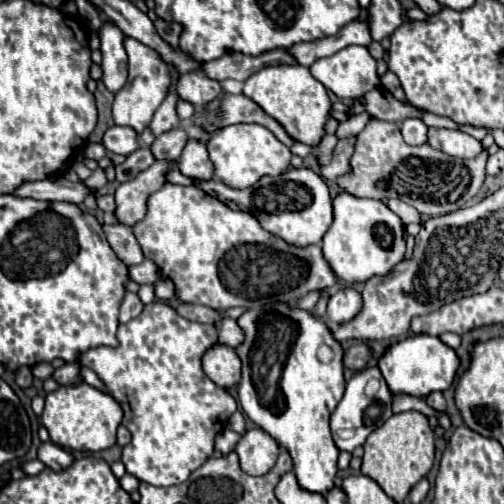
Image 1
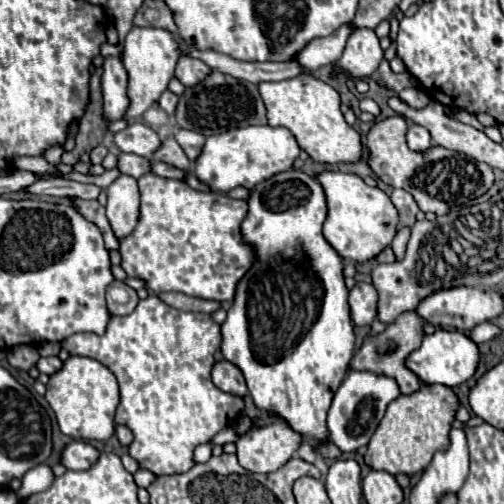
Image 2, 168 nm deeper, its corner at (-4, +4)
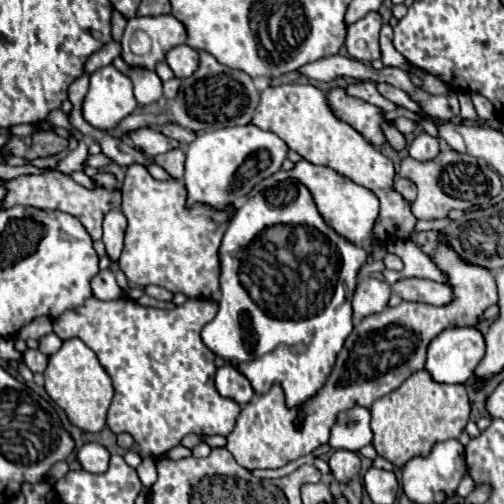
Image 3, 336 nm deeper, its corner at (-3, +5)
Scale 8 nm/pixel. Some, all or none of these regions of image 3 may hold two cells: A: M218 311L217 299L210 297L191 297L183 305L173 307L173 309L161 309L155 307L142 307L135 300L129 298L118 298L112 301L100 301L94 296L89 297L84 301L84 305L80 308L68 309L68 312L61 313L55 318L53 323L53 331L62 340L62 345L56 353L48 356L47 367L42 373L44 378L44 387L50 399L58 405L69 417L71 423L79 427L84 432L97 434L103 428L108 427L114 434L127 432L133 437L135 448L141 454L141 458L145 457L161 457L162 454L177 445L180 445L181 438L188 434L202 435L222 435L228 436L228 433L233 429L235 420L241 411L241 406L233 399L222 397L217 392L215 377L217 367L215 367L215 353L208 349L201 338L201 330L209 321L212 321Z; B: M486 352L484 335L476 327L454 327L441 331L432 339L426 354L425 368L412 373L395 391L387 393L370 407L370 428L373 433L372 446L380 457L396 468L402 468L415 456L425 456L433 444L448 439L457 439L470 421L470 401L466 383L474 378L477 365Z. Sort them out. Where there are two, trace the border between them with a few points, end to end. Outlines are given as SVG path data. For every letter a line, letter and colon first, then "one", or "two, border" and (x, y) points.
A: two, border (62, 340), (78, 336), (92, 350), (108, 374), (113, 393), (105, 416), (107, 426)
B: two, border (426, 368), (428, 373), (438, 382), (462, 383), (464, 385)

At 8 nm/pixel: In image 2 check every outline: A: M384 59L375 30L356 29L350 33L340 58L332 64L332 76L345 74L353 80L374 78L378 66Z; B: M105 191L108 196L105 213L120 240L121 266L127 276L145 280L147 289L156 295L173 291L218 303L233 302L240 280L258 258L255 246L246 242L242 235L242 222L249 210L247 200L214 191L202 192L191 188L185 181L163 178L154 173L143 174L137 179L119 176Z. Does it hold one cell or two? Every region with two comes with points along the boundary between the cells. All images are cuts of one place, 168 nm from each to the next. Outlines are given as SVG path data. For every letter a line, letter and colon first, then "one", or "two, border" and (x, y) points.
A: one
B: two, border (137, 179), (139, 189), (137, 223), (120, 241)

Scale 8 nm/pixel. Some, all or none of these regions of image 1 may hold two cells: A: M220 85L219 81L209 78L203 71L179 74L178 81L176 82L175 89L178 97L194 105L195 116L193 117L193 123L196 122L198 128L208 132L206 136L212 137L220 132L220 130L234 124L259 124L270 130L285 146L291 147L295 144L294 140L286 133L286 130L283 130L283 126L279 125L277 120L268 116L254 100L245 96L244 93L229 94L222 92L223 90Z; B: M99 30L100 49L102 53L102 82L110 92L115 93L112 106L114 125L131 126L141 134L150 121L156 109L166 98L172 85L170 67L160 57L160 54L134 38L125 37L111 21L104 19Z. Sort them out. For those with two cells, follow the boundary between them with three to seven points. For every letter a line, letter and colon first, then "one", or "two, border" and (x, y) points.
A: two, border (223, 92), (204, 105), (195, 107)
B: two, border (125, 37), (122, 44), (127, 58), (127, 76), (124, 85), (115, 93)

